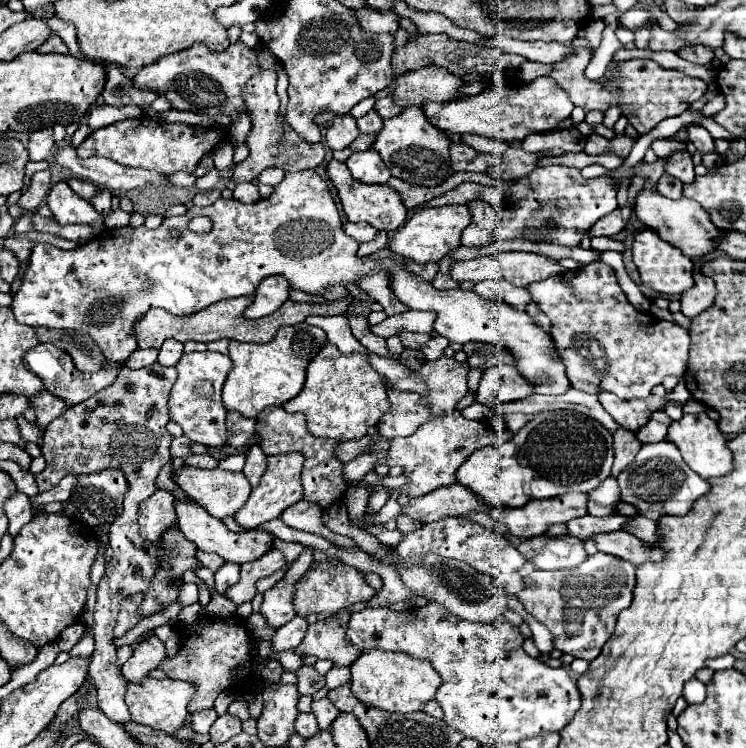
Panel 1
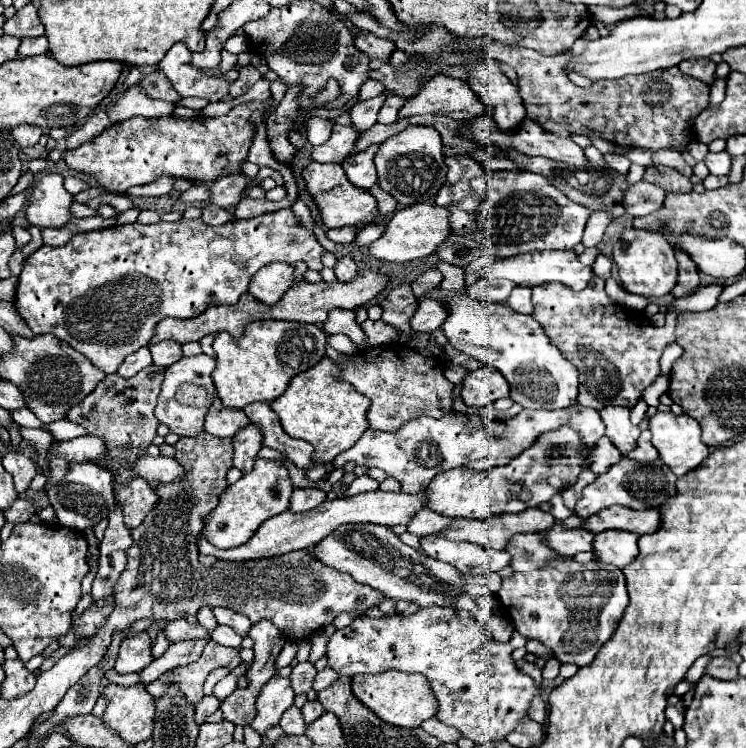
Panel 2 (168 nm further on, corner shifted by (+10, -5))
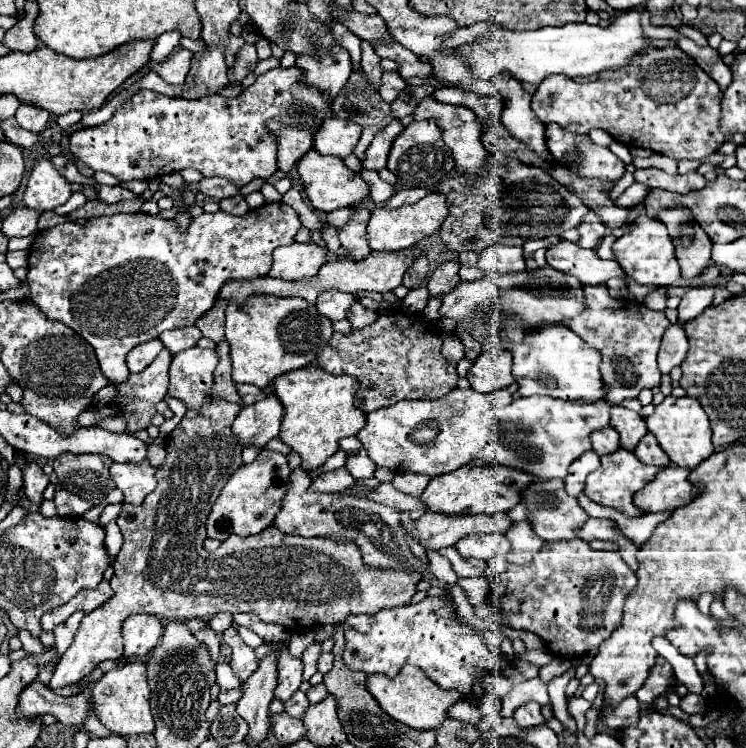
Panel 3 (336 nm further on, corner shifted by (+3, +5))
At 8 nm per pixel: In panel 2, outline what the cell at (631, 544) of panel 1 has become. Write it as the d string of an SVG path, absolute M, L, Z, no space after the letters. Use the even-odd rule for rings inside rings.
M555 524L549 534L545 534L545 542L553 546L559 554L571 558L577 552L593 552L593 534L581 528L563 528L561 524Z

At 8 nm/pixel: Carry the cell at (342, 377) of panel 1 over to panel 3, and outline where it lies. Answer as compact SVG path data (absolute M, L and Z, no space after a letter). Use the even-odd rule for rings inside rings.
M316 366L298 368L296 372L288 372L274 380L276 396L282 400L286 410L278 438L302 456L302 470L310 472L320 468L338 450L340 438L354 436L364 428L366 414L354 408L356 388L356 378L346 374L332 376L324 370L318 370Z

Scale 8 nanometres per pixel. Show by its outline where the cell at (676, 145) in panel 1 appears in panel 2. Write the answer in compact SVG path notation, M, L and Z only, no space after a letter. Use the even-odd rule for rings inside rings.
M631 148L625 156L635 162L635 164L641 164L641 166L653 166L653 154L657 154L655 150L637 150L637 148Z

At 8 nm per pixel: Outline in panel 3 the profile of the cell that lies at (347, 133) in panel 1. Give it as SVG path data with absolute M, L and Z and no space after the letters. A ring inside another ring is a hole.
M328 118L322 124L322 130L316 132L316 136L314 136L314 148L320 154L346 158L356 148L360 132L362 132L362 128L356 122L340 120L340 118Z

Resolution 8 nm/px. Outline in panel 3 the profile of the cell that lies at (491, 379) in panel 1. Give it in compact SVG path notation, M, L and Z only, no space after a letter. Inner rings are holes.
M500 344L484 350L468 370L468 382L476 392L488 394L492 388L506 388L514 382L512 376L512 354Z

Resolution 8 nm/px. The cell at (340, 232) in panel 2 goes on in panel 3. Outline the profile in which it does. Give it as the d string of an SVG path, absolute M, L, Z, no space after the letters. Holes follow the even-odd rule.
M340 208L340 210L328 212L328 216L326 216L326 222L328 222L330 226L342 228L342 226L348 222L348 218L352 216L352 212L354 212L354 208Z

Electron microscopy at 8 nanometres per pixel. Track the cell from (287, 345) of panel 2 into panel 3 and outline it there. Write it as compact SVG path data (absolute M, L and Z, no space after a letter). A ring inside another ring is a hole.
M250 294L244 306L228 300L226 338L230 342L234 382L264 388L272 384L280 374L312 364L318 352L328 344L332 334L332 320L322 316L314 304L300 296Z

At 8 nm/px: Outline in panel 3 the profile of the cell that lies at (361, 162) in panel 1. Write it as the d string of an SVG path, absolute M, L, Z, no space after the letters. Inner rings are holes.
M392 120L386 128L382 128L374 136L370 148L366 150L366 158L362 160L362 166L370 168L370 170L382 170L382 168L386 168L386 160L388 160L392 142L396 140L396 136L402 130L404 130L404 124L400 120Z

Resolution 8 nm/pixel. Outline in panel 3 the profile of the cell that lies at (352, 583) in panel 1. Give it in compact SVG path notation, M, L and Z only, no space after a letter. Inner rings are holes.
M208 396L198 410L188 410L180 424L170 432L166 442L166 460L158 468L158 486L138 506L122 504L118 526L124 536L124 546L114 562L114 578L110 580L114 596L100 608L84 616L70 648L60 656L60 662L52 674L50 688L62 688L82 680L100 662L122 658L122 622L132 614L154 614L170 622L186 622L192 618L210 620L218 612L238 614L254 612L264 622L276 622L296 630L318 628L324 624L340 624L354 614L374 614L382 608L410 604L416 594L416 584L422 580L416 570L378 570L368 568L362 560L360 548L352 540L334 540L330 536L300 538L296 534L284 534L274 526L268 526L260 534L246 538L230 536L212 554L202 548L206 538L204 522L214 506L220 490L228 478L242 466L242 444L232 432L234 416L240 406L218 396Z

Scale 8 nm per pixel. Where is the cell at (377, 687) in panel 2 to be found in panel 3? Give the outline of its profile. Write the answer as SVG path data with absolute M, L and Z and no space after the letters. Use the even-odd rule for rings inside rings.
M404 666L396 678L372 674L372 676L368 676L366 684L368 684L370 694L376 698L380 708L390 718L394 718L410 728L416 728L416 730L438 728L448 718L448 708L462 698L462 694L458 690L442 690L416 666Z

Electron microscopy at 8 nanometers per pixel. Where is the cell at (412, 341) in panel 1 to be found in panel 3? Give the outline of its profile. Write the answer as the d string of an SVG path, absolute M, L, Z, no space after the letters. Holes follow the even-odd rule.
M354 302L350 308L348 308L348 322L354 326L354 328L364 328L364 326L370 326L374 320L378 318L378 314L374 310L368 310L364 308L360 302Z

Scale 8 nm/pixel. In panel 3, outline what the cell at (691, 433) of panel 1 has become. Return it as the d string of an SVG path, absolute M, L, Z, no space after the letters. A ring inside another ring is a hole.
M666 396L662 400L662 404L656 406L654 414L646 418L646 426L654 434L654 438L658 440L660 448L668 454L668 458L676 466L696 468L696 464L700 464L702 460L706 460L714 452L712 442L710 442L712 428L710 428L706 412L702 410L702 406L700 406L700 402L696 398L690 398L690 396L684 396L684 398Z

